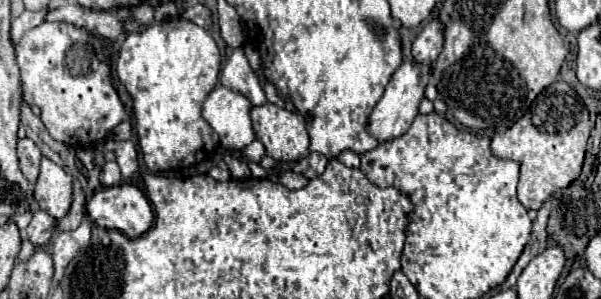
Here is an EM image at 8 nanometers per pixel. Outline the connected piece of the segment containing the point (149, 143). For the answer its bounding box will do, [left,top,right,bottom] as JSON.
[116,18,220,172]

